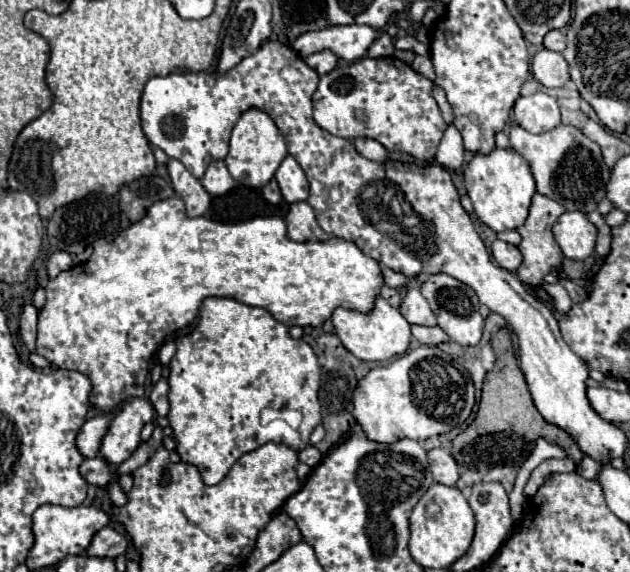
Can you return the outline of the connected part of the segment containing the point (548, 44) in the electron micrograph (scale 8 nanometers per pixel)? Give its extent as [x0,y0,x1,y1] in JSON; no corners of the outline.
[543,30,565,52]

